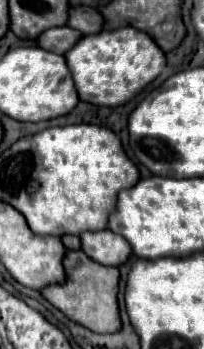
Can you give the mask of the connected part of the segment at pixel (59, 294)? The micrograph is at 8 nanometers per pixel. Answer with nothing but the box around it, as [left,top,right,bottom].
[41,251,121,333]

